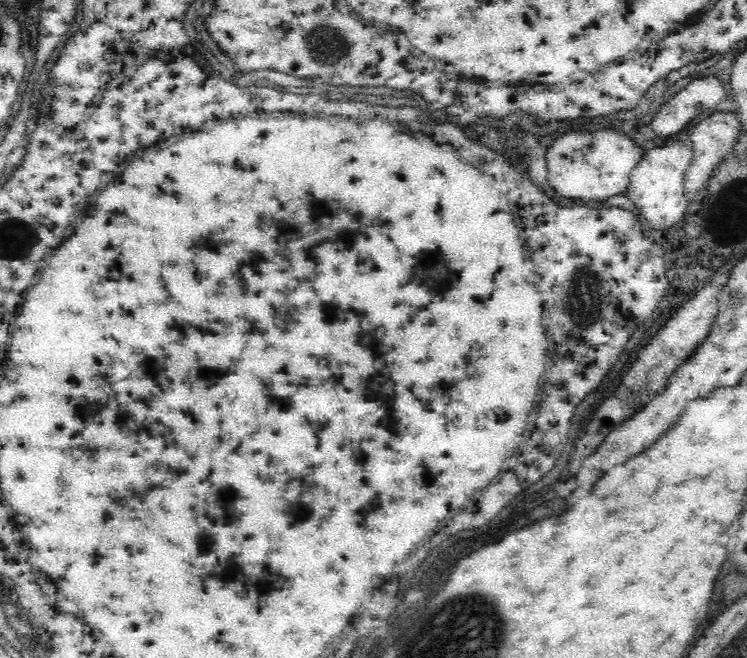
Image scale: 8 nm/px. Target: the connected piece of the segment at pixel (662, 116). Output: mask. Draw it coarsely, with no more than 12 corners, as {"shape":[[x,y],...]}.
{"shape":[[718,76],[692,80],[652,120],[675,135],[704,110],[726,106]]}

